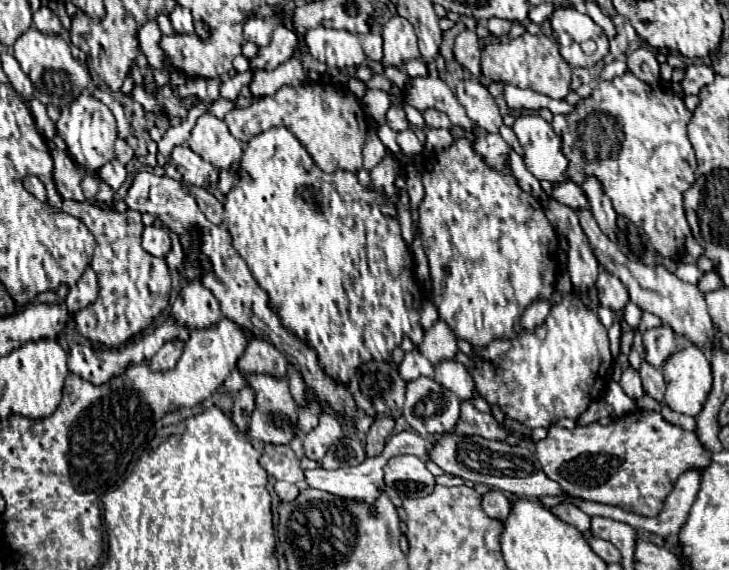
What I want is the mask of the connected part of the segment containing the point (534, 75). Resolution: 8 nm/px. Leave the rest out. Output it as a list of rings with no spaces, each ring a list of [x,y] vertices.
[[[524,32],[510,42],[492,42],[482,50],[482,74],[492,82],[530,88],[548,98],[566,98],[570,92],[570,66],[546,36],[532,36]]]

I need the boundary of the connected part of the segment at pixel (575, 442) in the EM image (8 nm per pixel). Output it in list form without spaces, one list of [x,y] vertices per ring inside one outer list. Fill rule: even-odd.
[[[640,410],[606,426],[600,422],[594,422],[590,426],[574,426],[572,430],[552,426],[548,428],[548,436],[536,444],[536,458],[542,464],[544,474],[550,480],[558,482],[562,492],[568,496],[618,506],[640,516],[658,516],[674,482],[688,470],[704,470],[712,462],[712,452],[704,448],[696,432],[686,432],[666,422],[660,412]]]

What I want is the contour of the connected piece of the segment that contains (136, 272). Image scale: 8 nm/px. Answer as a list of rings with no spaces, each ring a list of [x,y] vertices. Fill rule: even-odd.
[[[64,200],[62,212],[82,220],[96,238],[96,250],[94,250],[94,258],[90,266],[98,276],[100,292],[94,304],[74,314],[76,328],[88,340],[102,342],[110,348],[122,346],[128,338],[144,330],[168,306],[170,274],[168,274],[166,260],[154,258],[152,254],[144,252],[144,248],[140,246],[144,224],[142,224],[142,214],[136,210],[106,212],[98,206],[92,206],[90,202]],[[138,276],[146,276],[148,292],[144,292],[144,300],[140,298],[140,290],[136,284]]]

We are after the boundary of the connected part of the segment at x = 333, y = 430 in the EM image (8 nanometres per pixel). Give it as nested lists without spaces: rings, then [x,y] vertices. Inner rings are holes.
[[[322,414],[320,416],[320,424],[308,432],[304,436],[304,452],[306,458],[320,462],[324,458],[324,454],[328,452],[328,448],[342,436],[342,426],[340,420],[336,416],[330,414]]]

